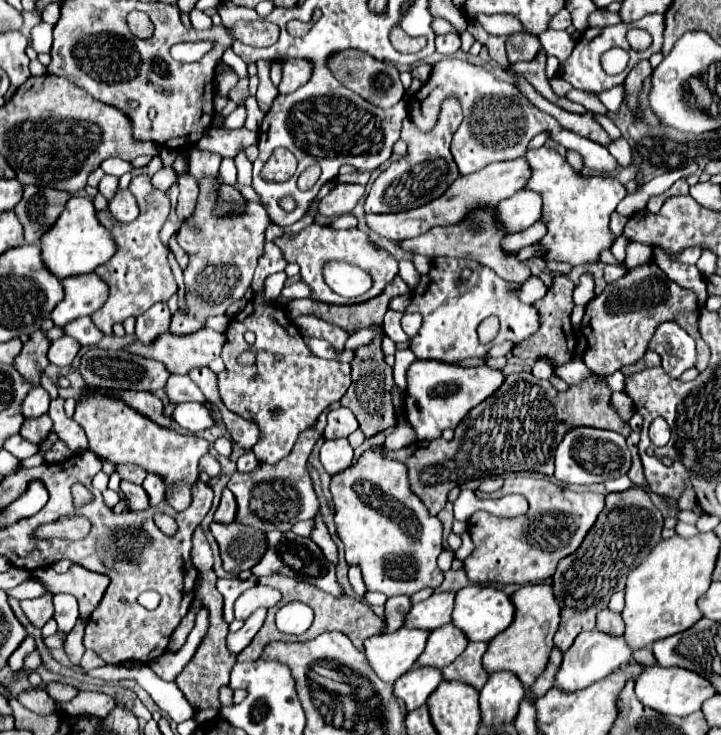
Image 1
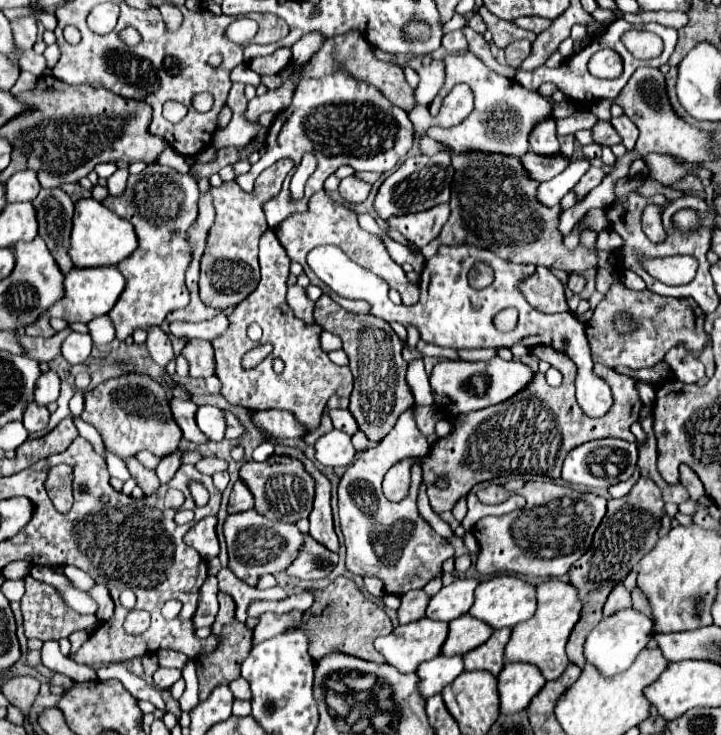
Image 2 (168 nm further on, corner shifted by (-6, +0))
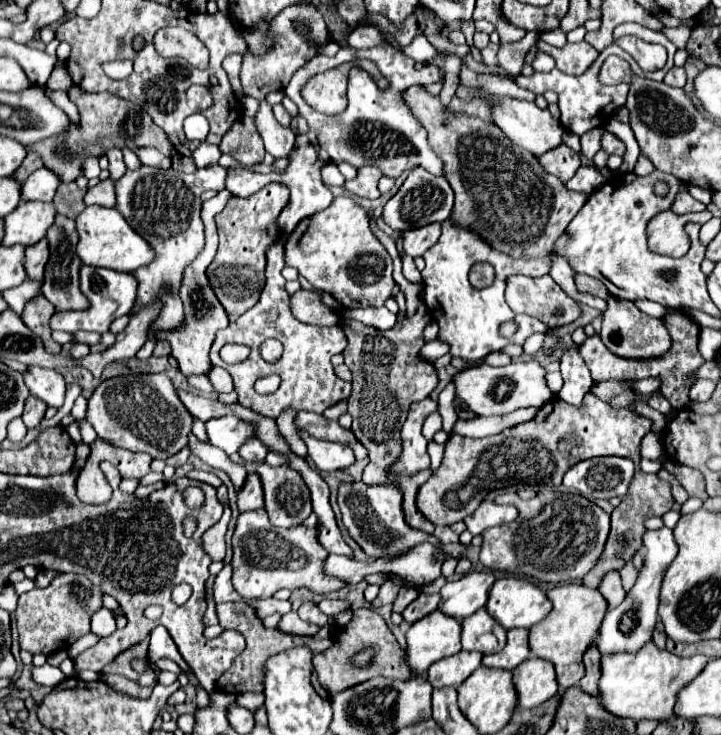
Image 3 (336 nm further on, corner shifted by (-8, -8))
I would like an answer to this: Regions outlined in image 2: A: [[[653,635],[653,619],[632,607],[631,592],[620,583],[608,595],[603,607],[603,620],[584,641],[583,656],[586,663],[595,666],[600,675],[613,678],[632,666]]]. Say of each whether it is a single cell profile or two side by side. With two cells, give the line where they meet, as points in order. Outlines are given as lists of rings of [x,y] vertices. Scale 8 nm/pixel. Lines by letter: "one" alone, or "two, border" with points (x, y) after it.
A: two, border (631, 606), (617, 610), (603, 617)

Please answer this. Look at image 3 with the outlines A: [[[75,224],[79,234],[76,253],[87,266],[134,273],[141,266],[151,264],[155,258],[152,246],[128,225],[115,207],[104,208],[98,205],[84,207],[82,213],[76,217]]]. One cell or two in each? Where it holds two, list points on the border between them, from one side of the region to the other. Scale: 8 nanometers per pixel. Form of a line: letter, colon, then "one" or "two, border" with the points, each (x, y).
A: one

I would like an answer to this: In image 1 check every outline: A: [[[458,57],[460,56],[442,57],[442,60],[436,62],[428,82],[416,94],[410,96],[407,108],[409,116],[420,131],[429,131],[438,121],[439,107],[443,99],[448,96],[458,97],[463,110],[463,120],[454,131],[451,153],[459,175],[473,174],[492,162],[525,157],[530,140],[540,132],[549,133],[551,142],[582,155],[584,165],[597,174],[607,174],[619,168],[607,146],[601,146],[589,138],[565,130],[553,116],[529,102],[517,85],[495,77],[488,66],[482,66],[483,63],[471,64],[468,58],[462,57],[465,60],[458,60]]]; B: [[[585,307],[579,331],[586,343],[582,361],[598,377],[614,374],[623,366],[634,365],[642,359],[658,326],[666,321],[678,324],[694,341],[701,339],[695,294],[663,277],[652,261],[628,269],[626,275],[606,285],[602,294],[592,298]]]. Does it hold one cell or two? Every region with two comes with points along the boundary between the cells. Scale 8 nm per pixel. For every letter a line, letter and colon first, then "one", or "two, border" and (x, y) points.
A: one
B: one

